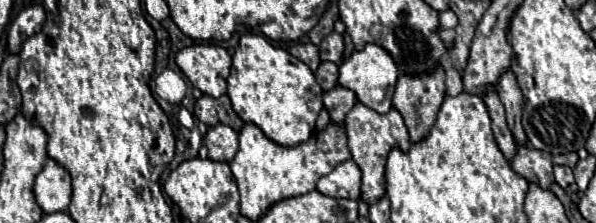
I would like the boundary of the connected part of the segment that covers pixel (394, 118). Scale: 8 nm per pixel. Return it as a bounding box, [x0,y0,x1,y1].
[344,101,410,203]

